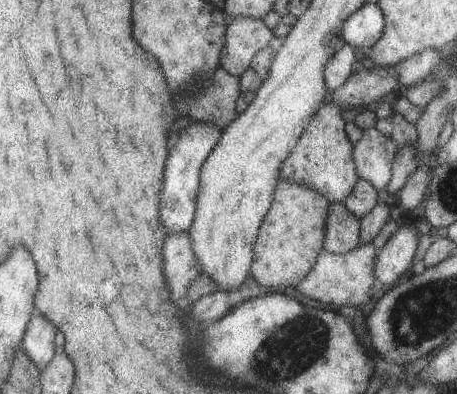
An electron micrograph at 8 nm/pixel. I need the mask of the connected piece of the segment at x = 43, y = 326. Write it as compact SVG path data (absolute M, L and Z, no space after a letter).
M32 311L32 319L26 325L26 333L20 347L38 369L44 369L54 355L54 335L54 325L48 319L42 319L38 311Z

